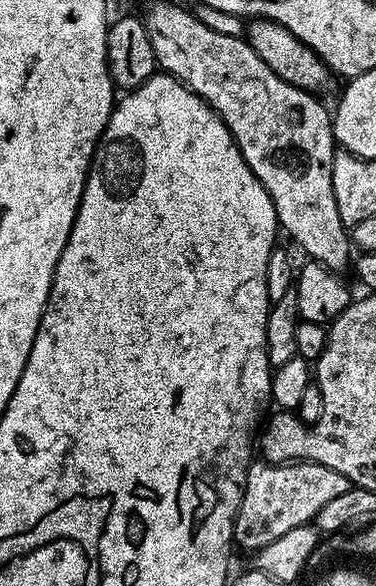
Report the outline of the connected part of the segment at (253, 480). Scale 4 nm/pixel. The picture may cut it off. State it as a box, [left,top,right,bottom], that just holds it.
[234,461,351,553]

